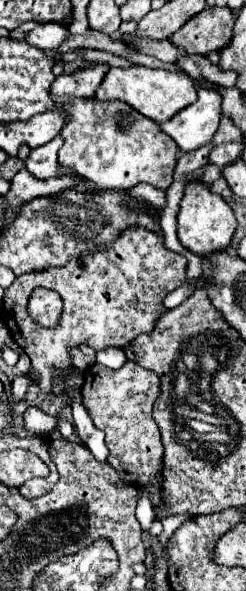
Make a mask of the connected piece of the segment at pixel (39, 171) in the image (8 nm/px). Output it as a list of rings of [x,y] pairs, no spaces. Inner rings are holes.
[[[56,136],[52,142],[48,142],[48,144],[36,148],[36,150],[32,150],[28,154],[28,158],[24,160],[24,168],[32,176],[42,178],[42,180],[67,175],[65,173],[76,174],[74,168],[59,165],[58,150],[62,148],[62,144],[64,144],[64,138]],[[57,170],[61,170],[60,173],[62,174],[57,174]]]

